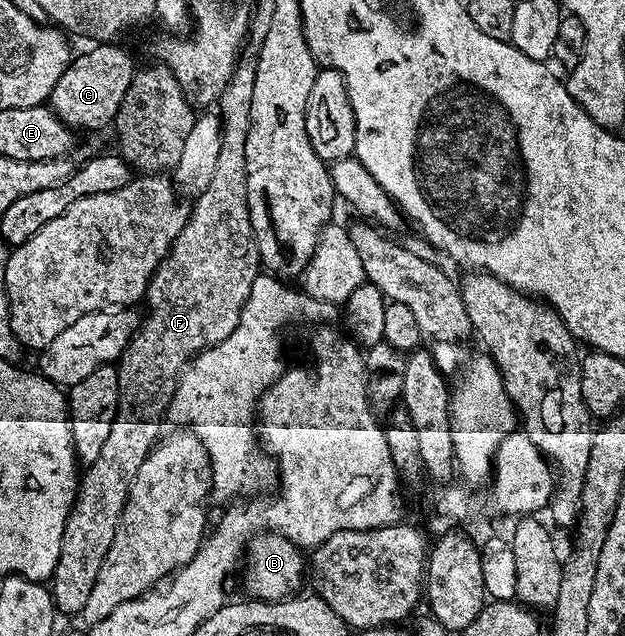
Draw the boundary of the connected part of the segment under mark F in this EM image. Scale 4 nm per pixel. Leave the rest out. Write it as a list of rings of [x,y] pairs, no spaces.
[[[239,58],[238,66],[234,68],[232,77],[216,104],[223,125],[220,158],[216,160],[212,181],[208,181],[208,189],[204,189],[201,195],[197,196],[195,203],[198,204],[189,212],[184,229],[170,247],[170,254],[154,270],[154,276],[146,284],[144,304],[146,303],[147,309],[150,310],[150,316],[141,320],[138,330],[134,332],[126,347],[126,352],[116,363],[120,385],[116,421],[112,421],[112,429],[108,432],[102,452],[96,456],[96,461],[92,461],[81,472],[78,495],[64,525],[60,557],[56,561],[52,576],[54,605],[61,614],[63,611],[66,615],[78,617],[81,616],[84,605],[88,605],[88,596],[92,594],[92,585],[96,585],[100,565],[104,565],[104,557],[108,557],[108,548],[116,537],[116,529],[120,525],[120,517],[124,513],[132,481],[136,481],[136,472],[140,465],[144,465],[144,461],[163,434],[162,419],[164,423],[174,390],[178,388],[179,375],[198,352],[216,346],[220,341],[224,341],[224,337],[230,336],[232,329],[236,329],[240,313],[244,309],[244,301],[248,301],[248,293],[252,293],[252,281],[256,281],[260,273],[257,241],[249,217],[248,170],[244,155],[257,65],[253,58],[246,58]]]

